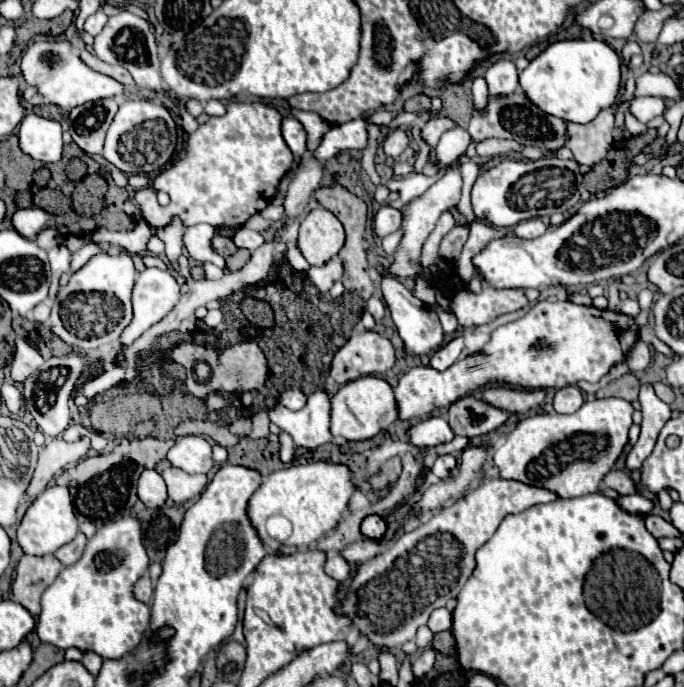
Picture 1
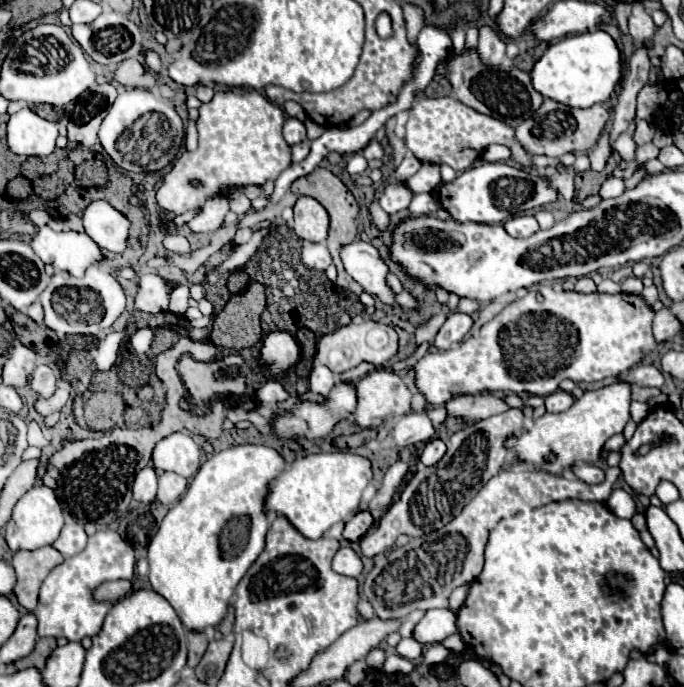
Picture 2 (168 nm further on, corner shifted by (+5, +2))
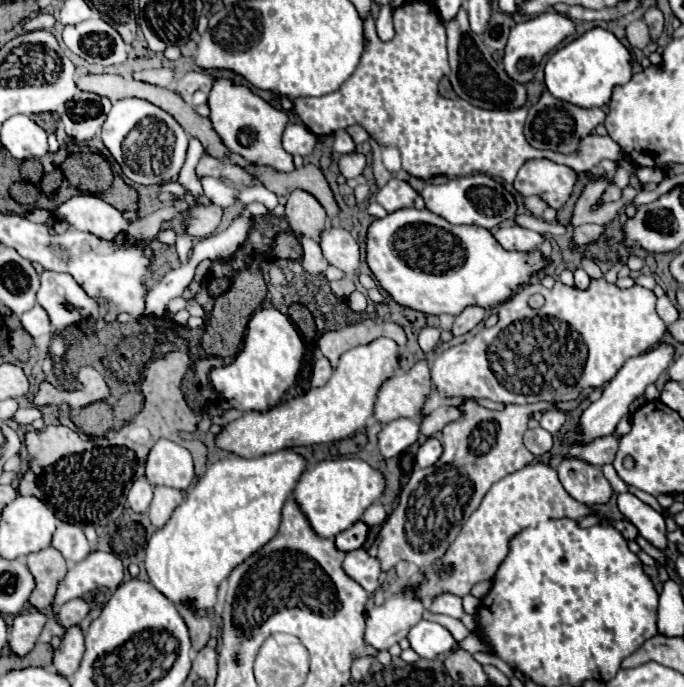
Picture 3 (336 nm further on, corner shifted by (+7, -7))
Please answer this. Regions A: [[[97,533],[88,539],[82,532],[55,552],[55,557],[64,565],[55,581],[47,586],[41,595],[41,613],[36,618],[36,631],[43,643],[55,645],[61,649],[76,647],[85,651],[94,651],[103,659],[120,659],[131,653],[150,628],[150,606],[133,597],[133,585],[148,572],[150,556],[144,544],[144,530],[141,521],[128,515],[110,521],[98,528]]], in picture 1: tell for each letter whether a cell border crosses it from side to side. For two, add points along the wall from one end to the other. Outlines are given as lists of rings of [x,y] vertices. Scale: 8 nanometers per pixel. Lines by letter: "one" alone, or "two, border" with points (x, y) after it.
A: two, border (88, 539), (80, 557), (71, 564), (64, 566)

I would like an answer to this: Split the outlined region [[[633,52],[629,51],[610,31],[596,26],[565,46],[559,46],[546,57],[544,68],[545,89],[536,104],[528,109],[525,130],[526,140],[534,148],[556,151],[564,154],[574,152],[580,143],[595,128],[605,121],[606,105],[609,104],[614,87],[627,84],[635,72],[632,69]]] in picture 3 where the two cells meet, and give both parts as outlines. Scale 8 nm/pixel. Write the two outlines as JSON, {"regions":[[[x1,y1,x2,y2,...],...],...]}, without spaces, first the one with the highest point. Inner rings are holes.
{"regions":[[[596,26,565,46,559,46,546,57,545,89,559,100,582,108,603,107,609,104,614,87,627,84,635,72,633,52,629,51,610,31]],[[543,89,538,102,528,109,523,132,528,143,534,148,569,154,576,150,580,140,594,133,595,128,604,123,605,113,606,110,603,107,582,108,576,104,556,99,548,92,548,89]]]}

